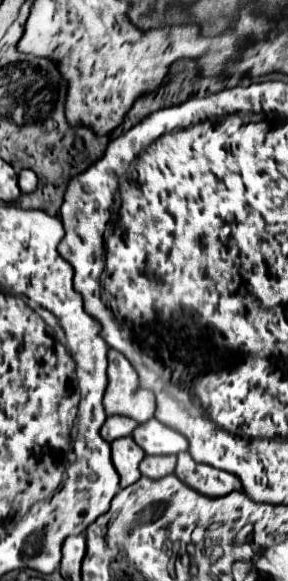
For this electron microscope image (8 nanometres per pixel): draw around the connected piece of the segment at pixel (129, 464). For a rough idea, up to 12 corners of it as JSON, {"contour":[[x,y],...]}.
{"contour":[[132,437],[112,441],[112,461],[120,487],[140,479],[144,451]]}

